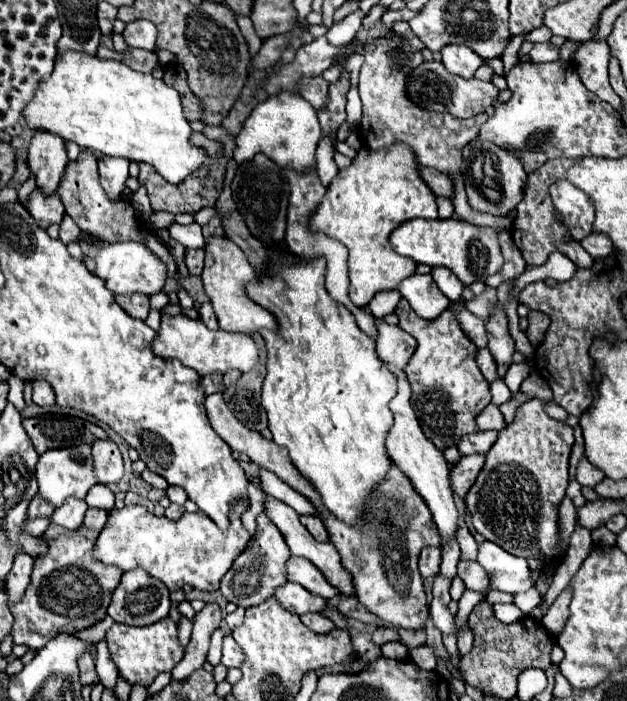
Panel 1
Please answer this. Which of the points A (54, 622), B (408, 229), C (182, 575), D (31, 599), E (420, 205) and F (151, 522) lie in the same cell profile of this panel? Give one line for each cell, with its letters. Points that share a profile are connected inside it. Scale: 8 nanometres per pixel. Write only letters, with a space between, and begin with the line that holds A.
A D
B
C F
E

